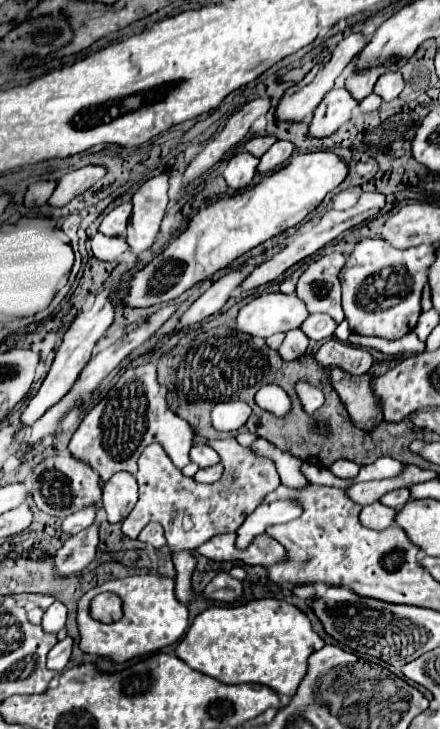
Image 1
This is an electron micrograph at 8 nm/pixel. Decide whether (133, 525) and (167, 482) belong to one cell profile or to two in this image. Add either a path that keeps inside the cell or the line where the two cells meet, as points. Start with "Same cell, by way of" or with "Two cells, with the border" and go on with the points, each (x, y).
Same cell, by way of (145, 511), (167, 495)

